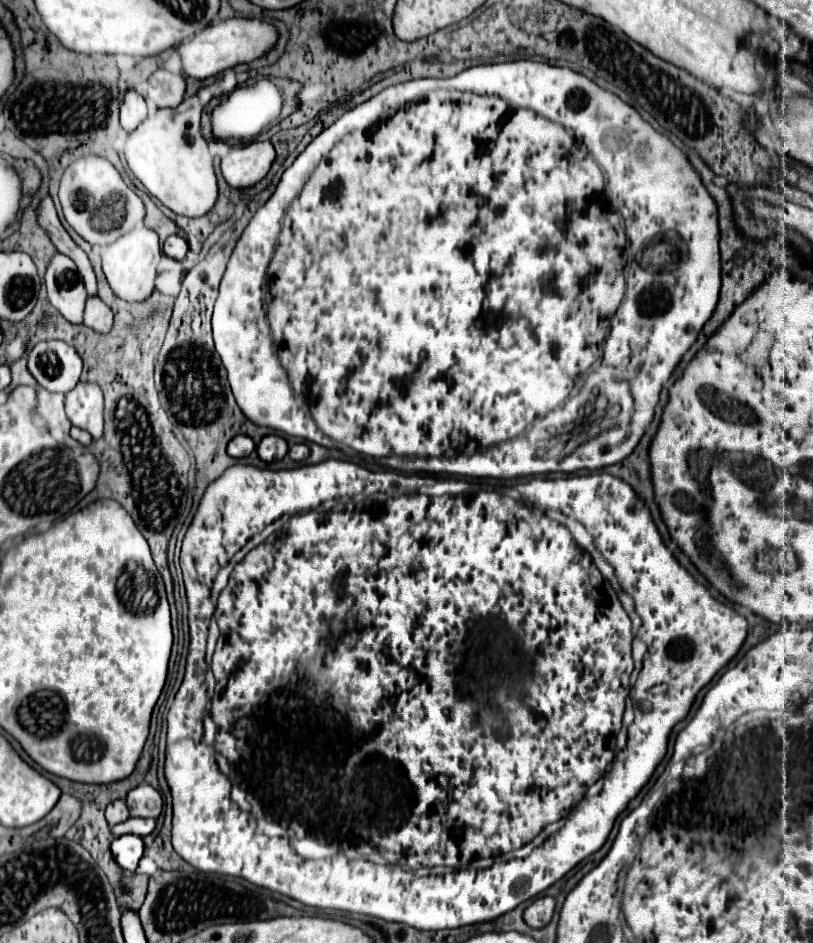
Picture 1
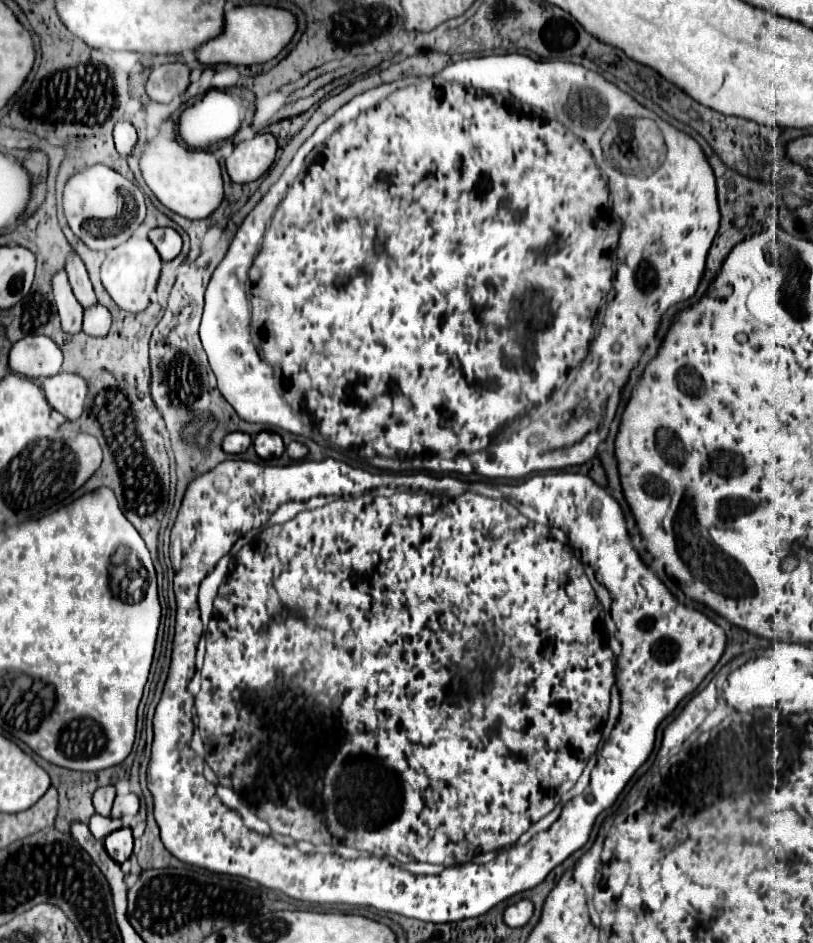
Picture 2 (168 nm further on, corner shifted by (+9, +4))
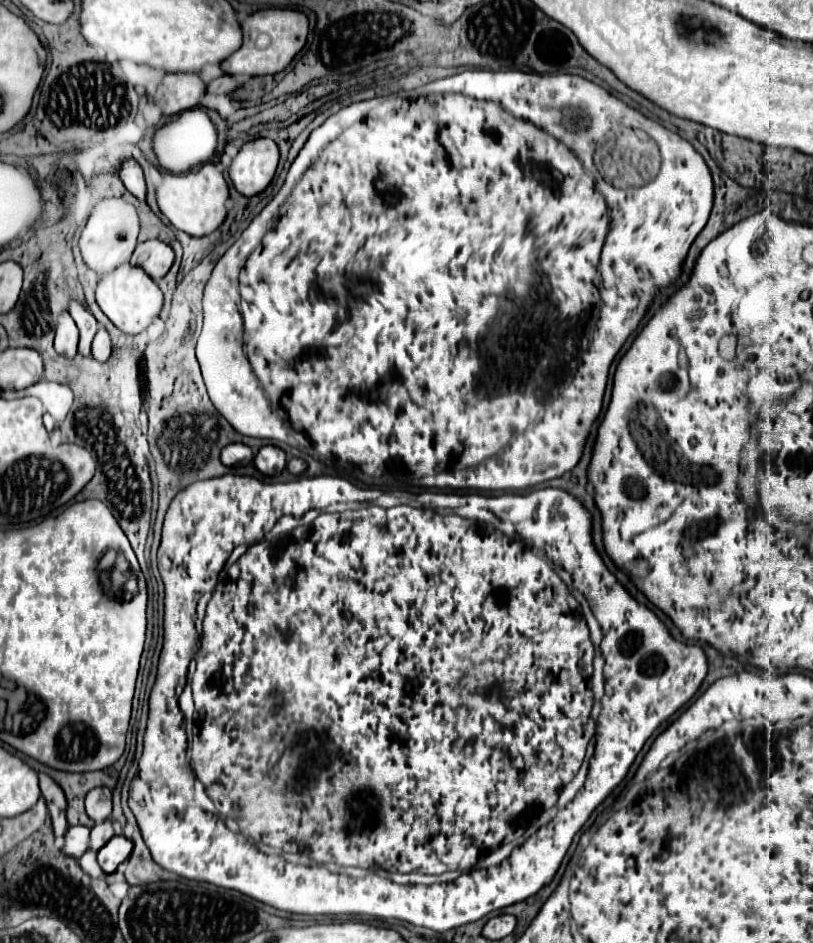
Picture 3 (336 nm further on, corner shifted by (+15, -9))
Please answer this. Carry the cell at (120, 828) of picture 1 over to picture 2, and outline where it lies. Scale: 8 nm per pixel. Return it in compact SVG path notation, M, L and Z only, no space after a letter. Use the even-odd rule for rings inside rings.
M93 814L91 820L89 820L89 830L93 832L93 836L99 840L99 838L105 838L109 832L115 832L117 828L123 828L123 820L115 820L115 818L103 818L99 814Z

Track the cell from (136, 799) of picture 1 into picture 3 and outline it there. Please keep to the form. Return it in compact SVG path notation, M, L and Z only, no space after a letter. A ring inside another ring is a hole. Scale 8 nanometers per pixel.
M103 821L99 825L95 825L89 833L89 851L99 851L111 837L113 837L113 827L111 827L111 821Z

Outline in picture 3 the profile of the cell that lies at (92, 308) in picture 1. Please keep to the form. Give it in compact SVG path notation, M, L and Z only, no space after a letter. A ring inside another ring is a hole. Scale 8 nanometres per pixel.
M99 327L95 339L93 339L93 357L101 363L105 363L111 357L111 339L105 327Z

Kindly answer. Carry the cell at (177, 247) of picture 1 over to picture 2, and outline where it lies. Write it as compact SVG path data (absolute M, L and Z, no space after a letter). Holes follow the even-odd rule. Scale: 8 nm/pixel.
M153 228L149 240L163 260L173 260L181 252L181 236L173 228Z

